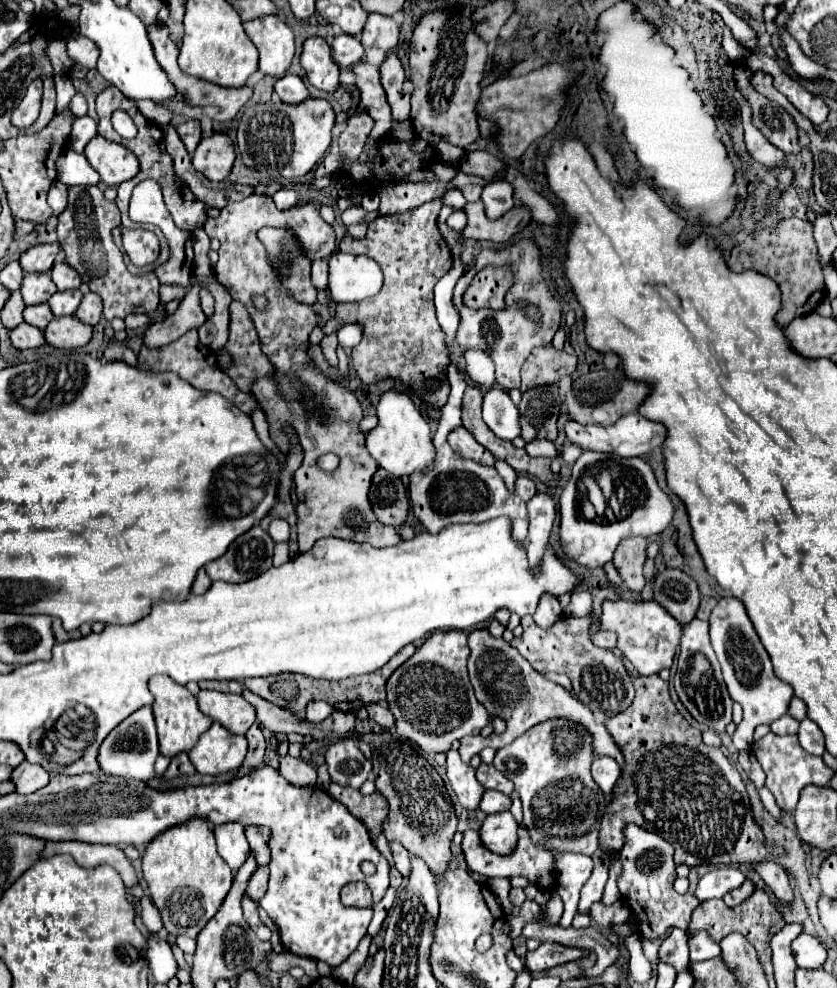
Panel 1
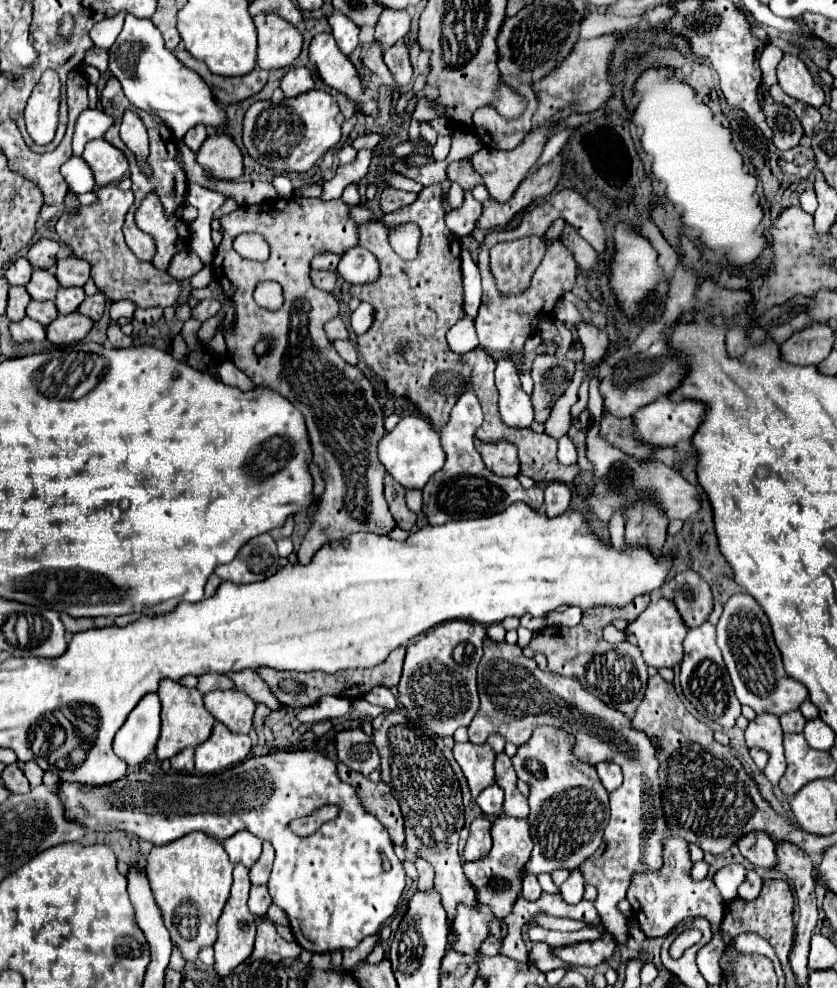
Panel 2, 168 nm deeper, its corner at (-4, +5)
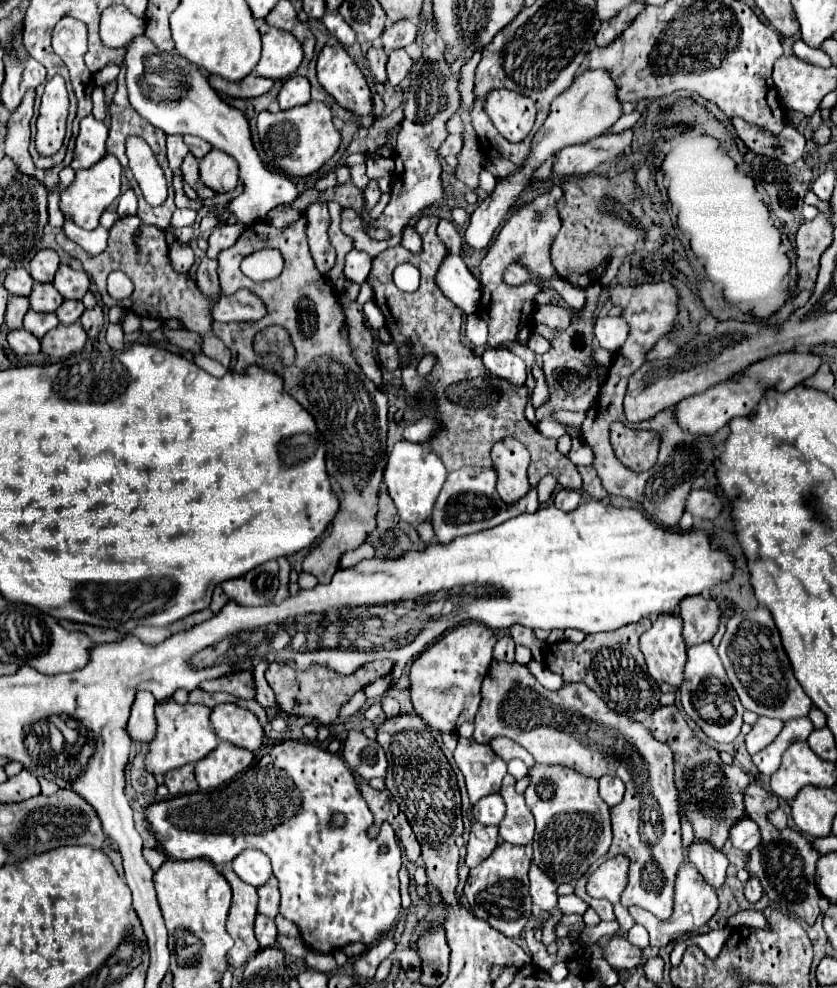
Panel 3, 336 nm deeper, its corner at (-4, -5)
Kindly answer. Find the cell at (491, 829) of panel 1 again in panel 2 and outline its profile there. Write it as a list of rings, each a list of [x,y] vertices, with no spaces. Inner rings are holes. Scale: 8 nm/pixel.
[[[500,814],[496,818],[496,822],[492,824],[492,840],[494,840],[492,850],[480,860],[463,863],[463,869],[472,888],[476,890],[478,902],[488,906],[494,916],[506,918],[512,912],[512,908],[522,892],[522,874],[524,874],[524,866],[532,854],[534,842],[532,842],[526,820],[512,820],[504,814]]]

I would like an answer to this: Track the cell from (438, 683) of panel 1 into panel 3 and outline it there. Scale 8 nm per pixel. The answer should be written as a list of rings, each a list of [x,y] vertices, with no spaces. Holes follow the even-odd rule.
[[[468,622],[446,632],[412,662],[410,666],[412,706],[414,712],[426,722],[430,730],[448,734],[456,732],[464,722],[474,720],[480,706],[480,684],[492,660],[494,644],[496,636],[488,626]]]

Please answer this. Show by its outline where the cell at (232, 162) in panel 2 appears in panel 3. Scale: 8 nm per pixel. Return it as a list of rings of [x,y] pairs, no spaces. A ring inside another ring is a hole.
[[[212,148],[200,160],[200,180],[214,192],[230,192],[238,184],[238,162],[226,152]]]

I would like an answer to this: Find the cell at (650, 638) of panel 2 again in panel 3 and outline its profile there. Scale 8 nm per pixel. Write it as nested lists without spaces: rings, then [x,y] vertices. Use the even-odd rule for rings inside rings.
[[[660,614],[652,628],[640,636],[640,650],[646,658],[648,674],[656,682],[680,686],[684,680],[686,642],[682,638],[682,618]]]

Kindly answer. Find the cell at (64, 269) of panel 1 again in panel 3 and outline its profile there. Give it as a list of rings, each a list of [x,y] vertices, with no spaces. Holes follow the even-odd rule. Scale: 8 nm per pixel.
[[[60,264],[56,278],[54,278],[54,288],[64,296],[64,298],[76,298],[80,300],[86,290],[90,288],[90,278],[84,270],[72,270],[68,264]]]

